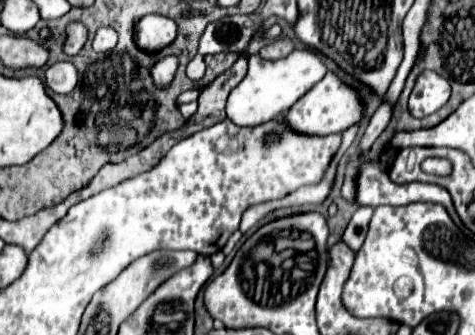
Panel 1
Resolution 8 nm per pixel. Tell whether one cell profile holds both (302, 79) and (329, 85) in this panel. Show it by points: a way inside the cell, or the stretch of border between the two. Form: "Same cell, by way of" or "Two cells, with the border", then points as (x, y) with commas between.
Two cells, with the border (283, 115), (284, 112), (290, 110), (299, 99), (302, 99), (321, 81), (328, 72)

